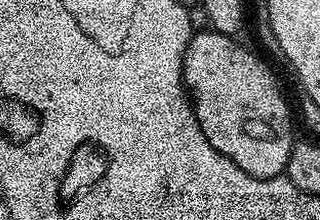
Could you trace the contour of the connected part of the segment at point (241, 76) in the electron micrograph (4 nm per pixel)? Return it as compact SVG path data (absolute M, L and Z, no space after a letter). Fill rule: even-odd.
M212 29L198 30L185 50L181 77L207 141L231 157L243 173L274 179L288 168L295 142L289 103L272 69L237 41Z

